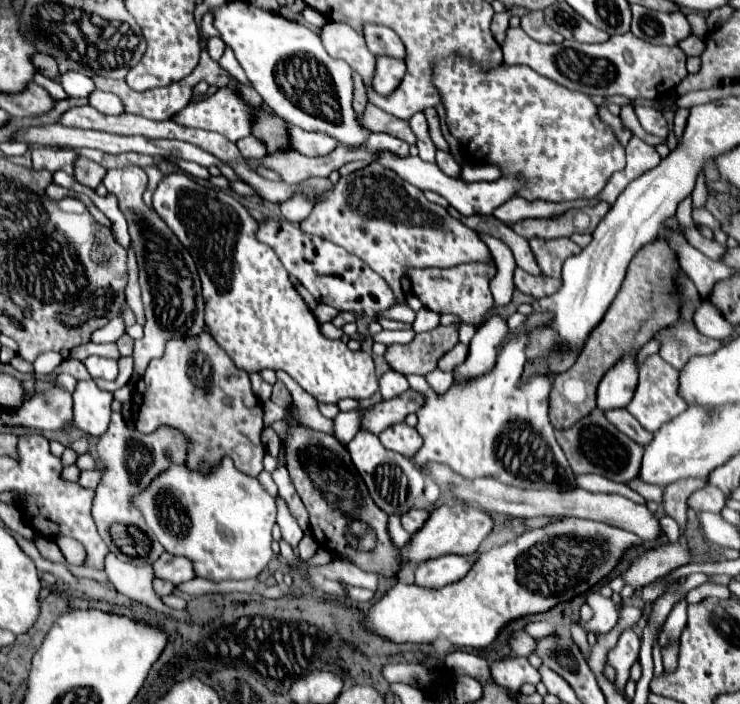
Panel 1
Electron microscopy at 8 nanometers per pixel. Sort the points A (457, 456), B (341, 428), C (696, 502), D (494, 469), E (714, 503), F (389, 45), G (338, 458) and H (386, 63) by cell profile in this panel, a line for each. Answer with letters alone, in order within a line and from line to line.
A D
B
C E
F
G
H

